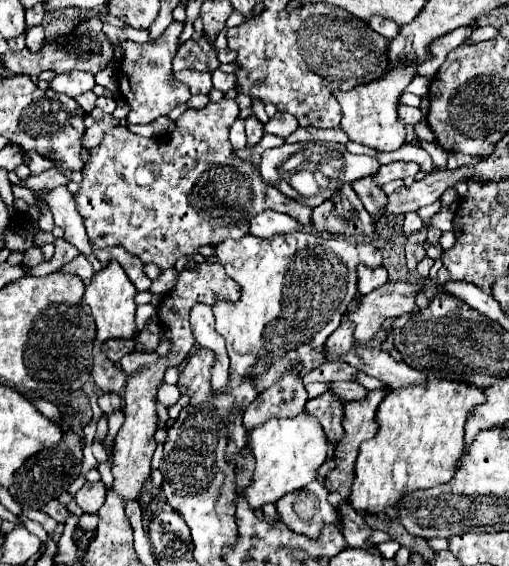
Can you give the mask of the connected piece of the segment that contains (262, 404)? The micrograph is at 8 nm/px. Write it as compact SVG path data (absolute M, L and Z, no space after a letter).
M292 365L272 387L260 393L256 401L244 411L244 427L252 431L258 423L264 423L272 417L296 417L308 401L308 393L300 379L302 365Z

